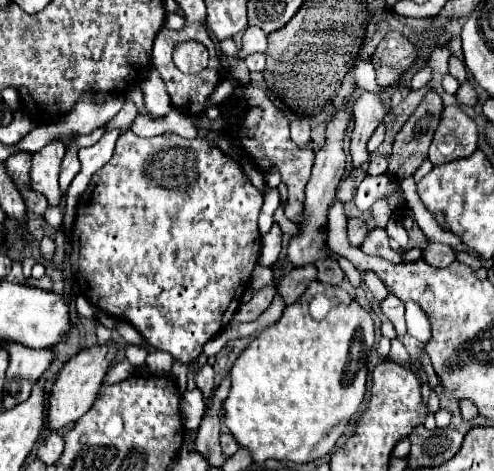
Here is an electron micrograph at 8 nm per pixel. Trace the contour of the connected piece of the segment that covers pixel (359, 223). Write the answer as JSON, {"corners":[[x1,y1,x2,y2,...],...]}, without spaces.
{"corners":[[357,217,357,219,349,219,347,233,349,233,349,241,351,241,351,245,359,247,359,245,363,243,363,239,367,237,367,233,369,233,365,219,359,219,359,217]]}

